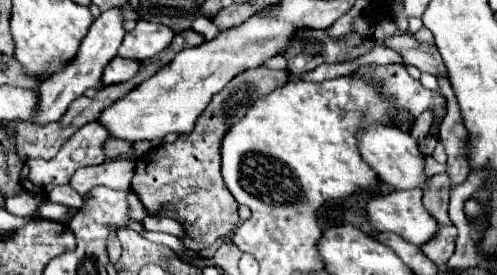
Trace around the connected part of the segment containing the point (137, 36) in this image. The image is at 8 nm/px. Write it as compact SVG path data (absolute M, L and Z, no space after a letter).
M138 21L134 31L126 33L118 49L118 55L144 61L166 49L172 43L172 37L174 31L168 29L166 25L158 25L152 21Z

